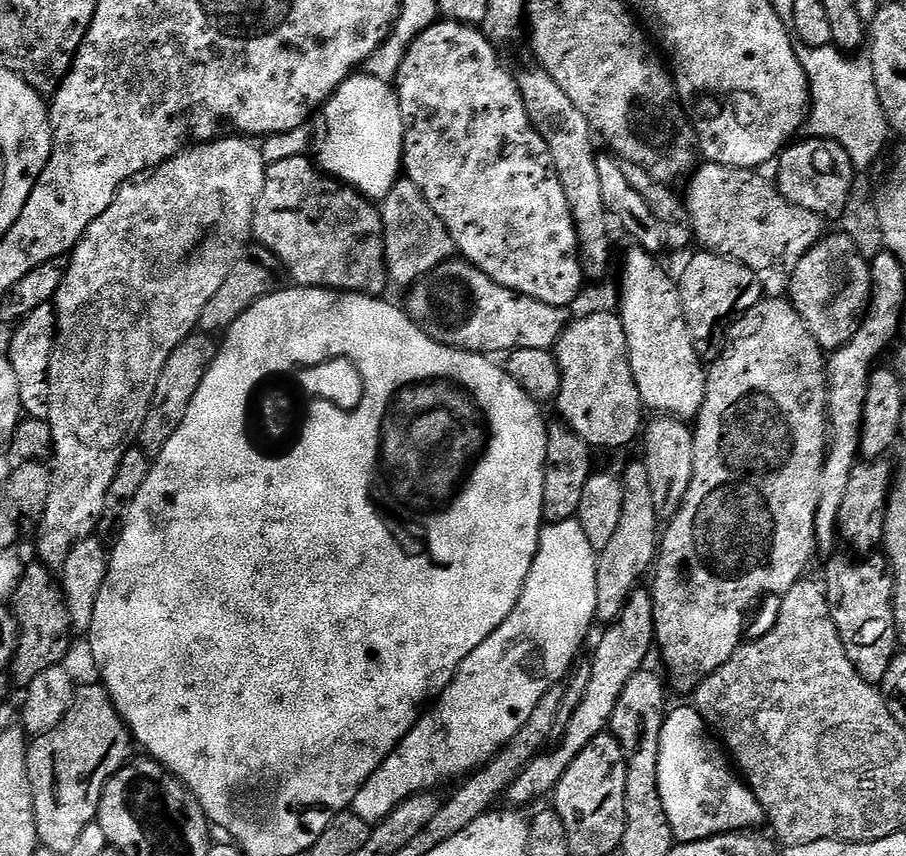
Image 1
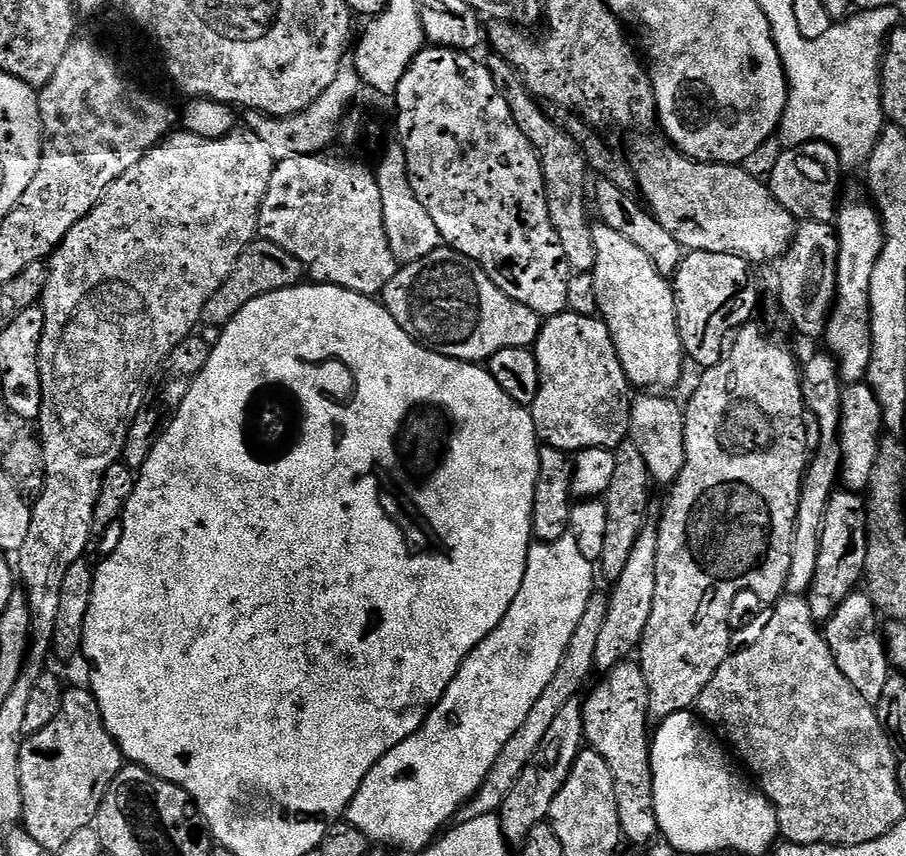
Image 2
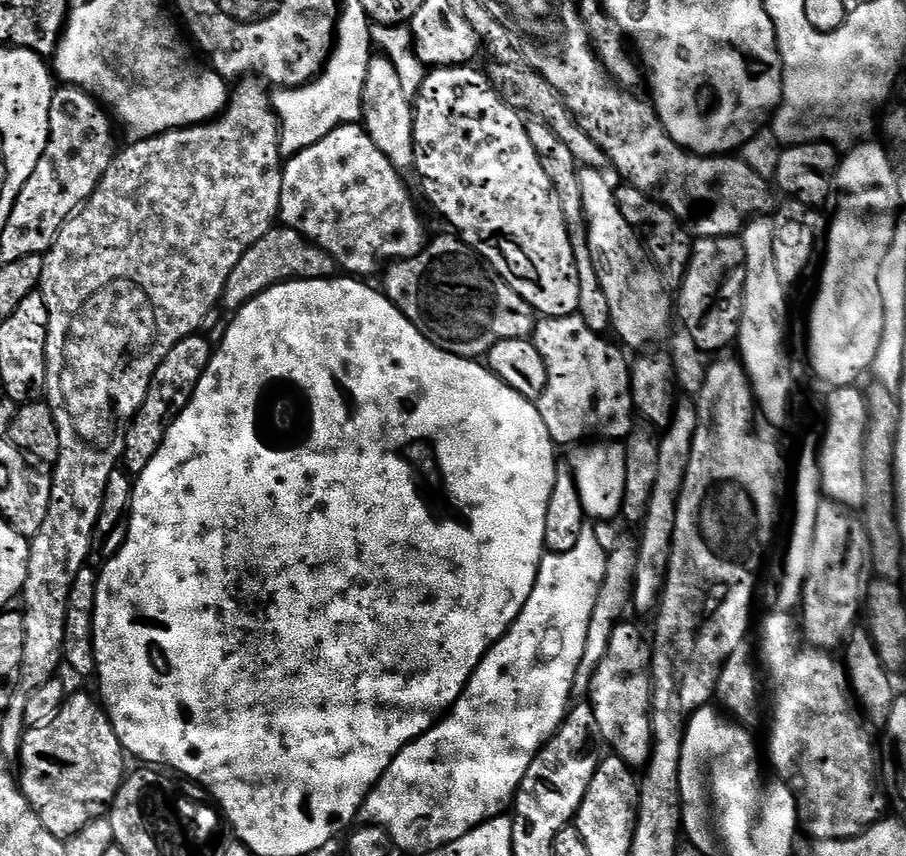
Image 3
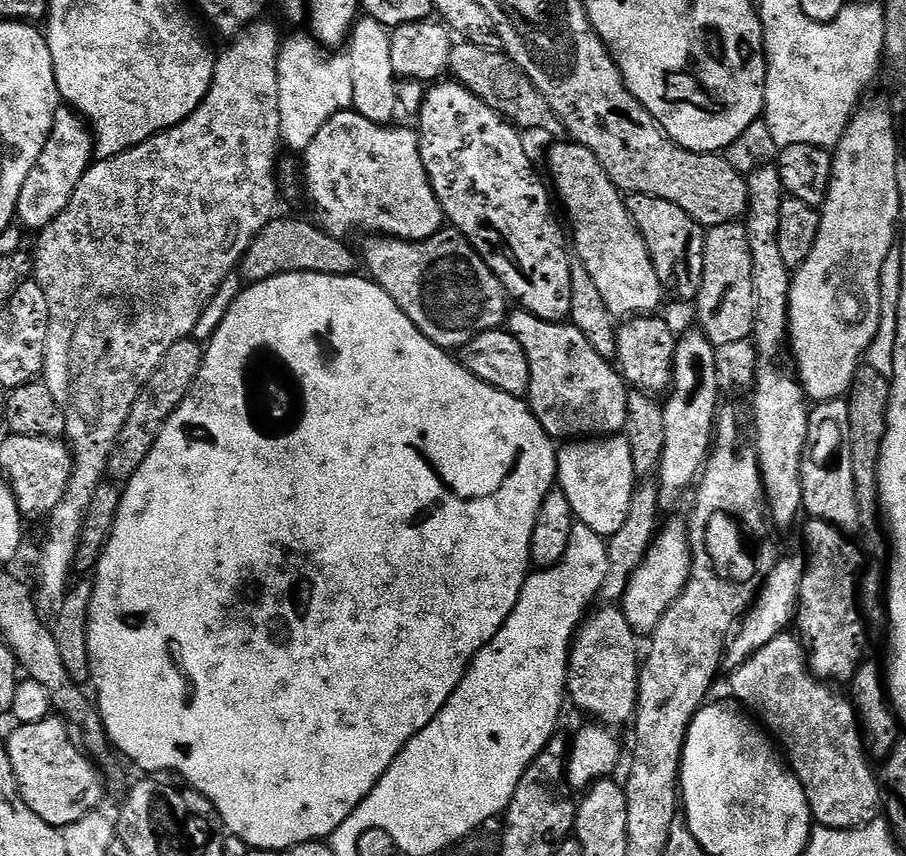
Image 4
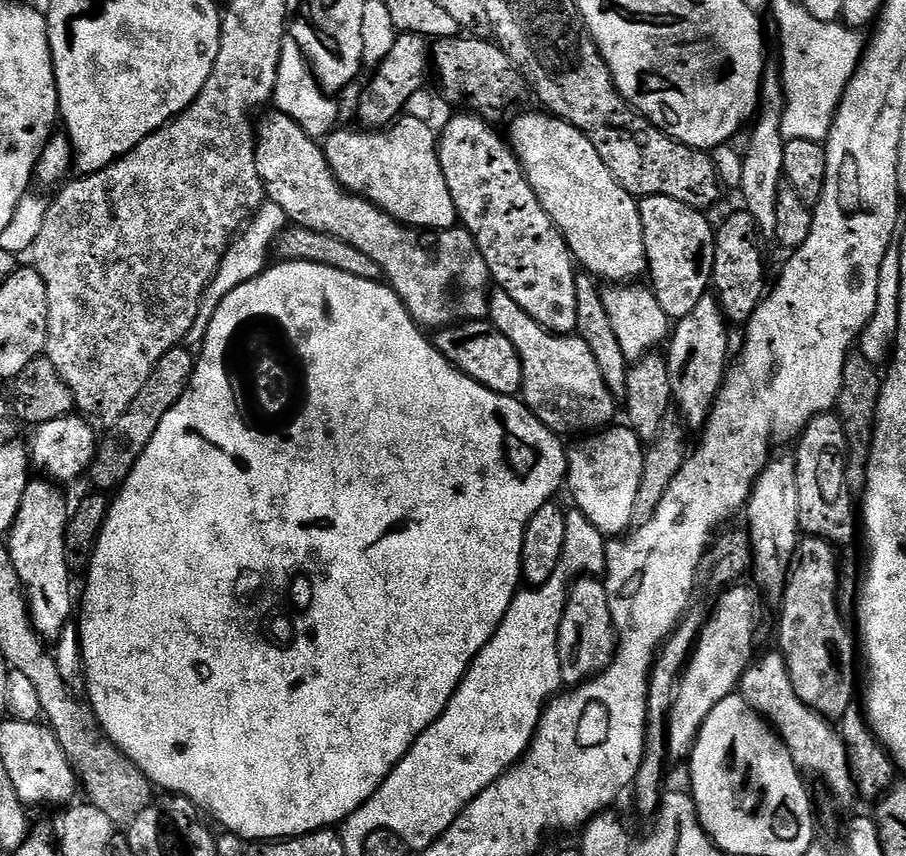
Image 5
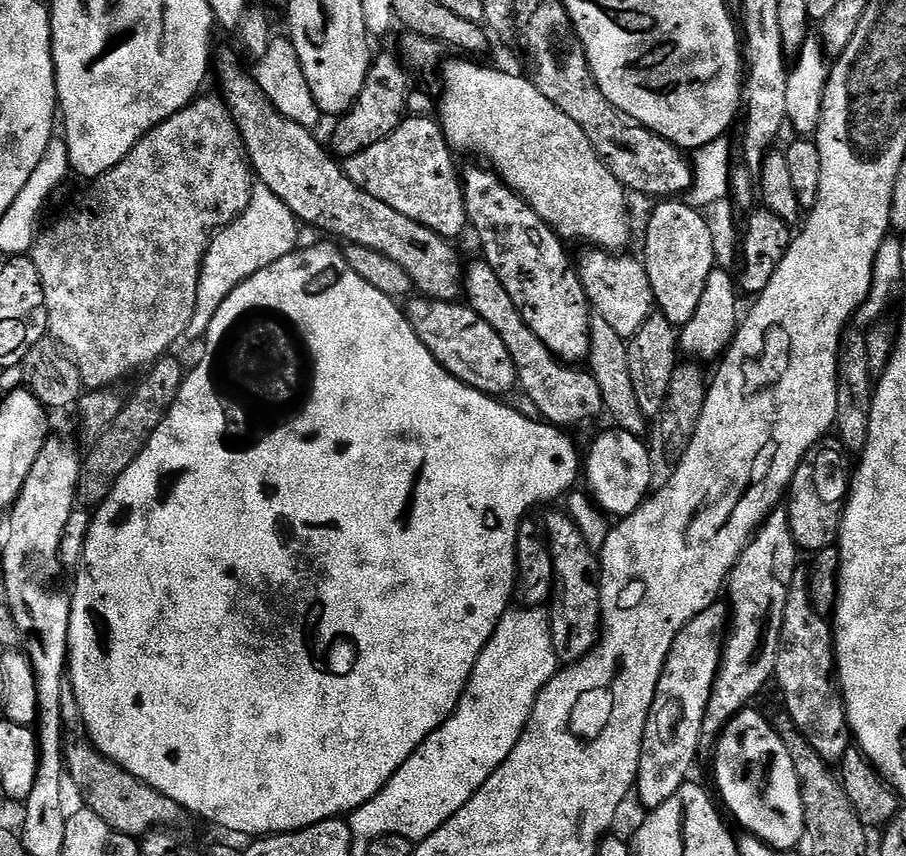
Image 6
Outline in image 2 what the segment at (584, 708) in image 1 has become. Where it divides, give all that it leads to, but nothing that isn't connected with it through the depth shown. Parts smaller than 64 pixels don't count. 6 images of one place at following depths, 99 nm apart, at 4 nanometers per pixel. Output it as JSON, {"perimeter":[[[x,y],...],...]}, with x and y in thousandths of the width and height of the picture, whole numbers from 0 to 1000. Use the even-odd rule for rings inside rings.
{"perimeter":[[[723,611],[712,612],[700,643],[695,645],[695,657],[683,676],[678,680],[680,687],[671,696],[671,721],[664,731],[664,741],[660,745],[658,761],[658,780],[670,783],[679,776],[690,775],[693,766],[703,761],[711,737],[717,727],[717,717],[722,713],[722,685],[726,685],[726,633],[728,624]]]}

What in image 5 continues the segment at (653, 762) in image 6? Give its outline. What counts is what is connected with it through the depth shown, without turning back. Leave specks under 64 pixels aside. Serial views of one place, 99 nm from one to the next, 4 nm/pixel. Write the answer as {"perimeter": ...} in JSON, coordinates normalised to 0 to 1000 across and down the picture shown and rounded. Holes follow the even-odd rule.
{"perimeter":[[[812,680],[800,686],[781,724],[779,720],[773,730],[768,755],[755,777],[751,798],[746,800],[746,811],[742,815],[742,827],[737,831],[736,882],[742,888],[763,884],[773,849],[779,843],[784,829],[788,829],[797,815],[809,812],[818,803],[821,785],[832,771],[830,761],[834,757],[834,737],[839,734],[840,693],[829,681],[821,681]]]}

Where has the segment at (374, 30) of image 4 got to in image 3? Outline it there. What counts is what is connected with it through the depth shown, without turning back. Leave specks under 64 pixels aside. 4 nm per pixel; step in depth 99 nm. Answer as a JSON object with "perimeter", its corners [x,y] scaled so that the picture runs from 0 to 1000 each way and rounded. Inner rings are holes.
{"perimeter":[[[414,64],[405,79],[401,97],[401,129],[398,141],[408,157],[413,171],[429,185],[435,195],[443,201],[454,200],[459,186],[456,175],[456,120],[446,110],[444,96],[428,67]]]}

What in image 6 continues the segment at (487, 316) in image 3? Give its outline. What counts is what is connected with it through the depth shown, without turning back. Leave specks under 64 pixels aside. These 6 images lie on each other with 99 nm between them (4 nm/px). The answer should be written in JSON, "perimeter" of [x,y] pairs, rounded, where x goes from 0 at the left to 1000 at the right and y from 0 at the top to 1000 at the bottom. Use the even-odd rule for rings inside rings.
{"perimeter":[[[256,61],[242,62],[236,75],[236,84],[243,88],[242,111],[245,113],[247,123],[254,129],[258,143],[265,153],[265,160],[269,164],[269,174],[274,176],[274,189],[277,192],[281,207],[326,250],[328,258],[332,263],[341,262],[344,266],[354,266],[358,271],[363,271],[372,282],[380,280],[384,285],[404,287],[408,292],[417,292],[417,297],[426,297],[426,301],[432,301],[434,306],[439,306],[448,320],[453,320],[458,340],[465,346],[472,347],[474,350],[497,350],[507,352],[510,346],[510,333],[514,321],[513,310],[508,310],[508,299],[503,296],[503,290],[498,279],[488,277],[479,269],[457,259],[457,255],[448,255],[448,250],[439,250],[435,241],[426,241],[426,236],[417,236],[413,227],[404,227],[384,206],[379,195],[375,196],[372,183],[365,176],[360,175],[348,164],[345,151],[329,147],[320,138],[316,138],[298,119],[298,114],[287,104],[286,92],[278,89],[265,76],[265,70]]]}

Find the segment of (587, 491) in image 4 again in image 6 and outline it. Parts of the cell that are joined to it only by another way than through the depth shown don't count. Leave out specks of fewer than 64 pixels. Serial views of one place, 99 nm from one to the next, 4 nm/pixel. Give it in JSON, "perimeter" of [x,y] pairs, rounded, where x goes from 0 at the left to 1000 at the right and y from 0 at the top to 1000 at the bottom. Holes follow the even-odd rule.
{"perimeter":[[[681,499],[674,504],[664,506],[650,521],[642,551],[646,557],[649,555],[648,569],[662,597],[675,605],[688,605],[704,597],[719,574],[717,533],[714,518],[708,511]]]}

